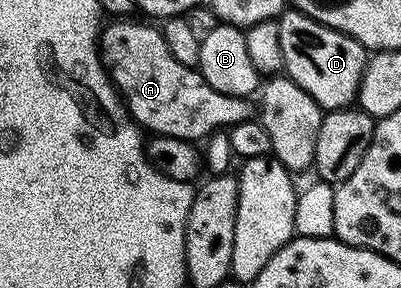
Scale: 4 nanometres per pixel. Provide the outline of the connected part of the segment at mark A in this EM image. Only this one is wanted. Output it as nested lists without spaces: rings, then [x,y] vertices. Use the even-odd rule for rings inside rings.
[[[119,17],[108,22],[102,28],[98,49],[127,112],[144,132],[152,136],[168,135],[203,141],[215,132],[252,118],[250,98],[217,93],[202,73],[196,68],[181,65],[181,61],[169,53],[169,45],[165,45],[158,26],[150,27],[147,23],[134,23],[133,20],[131,17]]]

